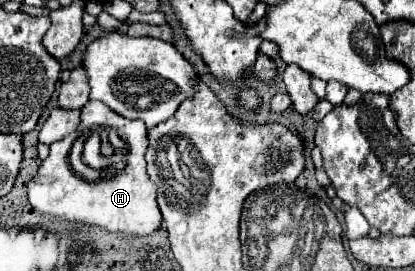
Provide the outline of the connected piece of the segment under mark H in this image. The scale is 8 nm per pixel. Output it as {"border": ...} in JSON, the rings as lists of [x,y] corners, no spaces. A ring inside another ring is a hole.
{"border":[[[90,100],[80,112],[80,124],[76,132],[50,144],[48,158],[40,162],[34,180],[28,182],[28,200],[42,214],[72,220],[76,224],[100,226],[110,232],[146,236],[158,230],[162,224],[162,214],[156,204],[156,188],[154,184],[150,184],[150,178],[146,174],[146,144],[146,126],[142,124],[142,120],[128,120],[124,116],[118,116],[116,112],[110,112],[106,104]],[[84,130],[98,132],[102,136],[102,152],[112,158],[110,168],[106,168],[108,176],[102,176],[96,182],[80,178],[72,170],[68,160],[68,148],[72,148],[72,142]]]}

